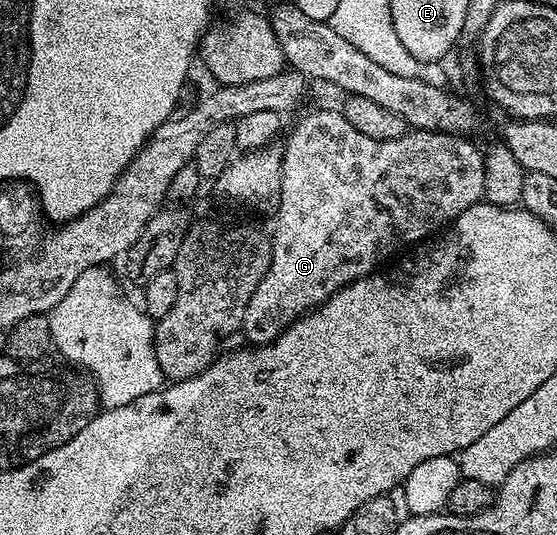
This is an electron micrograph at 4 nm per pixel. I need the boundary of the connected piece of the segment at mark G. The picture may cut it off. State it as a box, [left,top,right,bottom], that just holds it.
[241,109,485,346]

